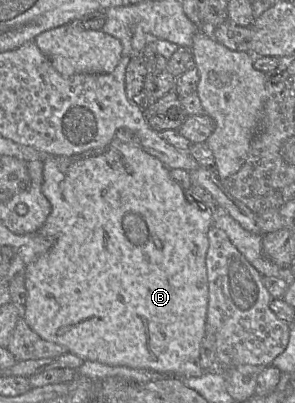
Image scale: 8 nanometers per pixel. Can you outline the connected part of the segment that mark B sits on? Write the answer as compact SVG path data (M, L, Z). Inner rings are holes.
M115 138L102 149L71 156L47 156L43 160L41 190L51 204L51 212L38 232L51 237L53 245L45 254L28 264L23 272L27 292L23 319L28 326L42 339L66 347L68 352L84 361L148 369L181 379L203 375L205 371L200 367L199 356L200 345L205 336L209 298L205 258L209 247L208 231L216 212L190 201L185 191L171 178L170 169L140 145L124 143Z

